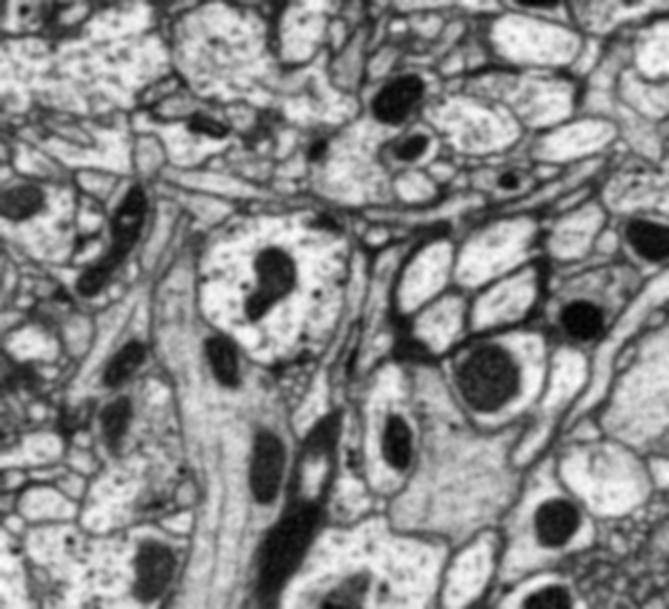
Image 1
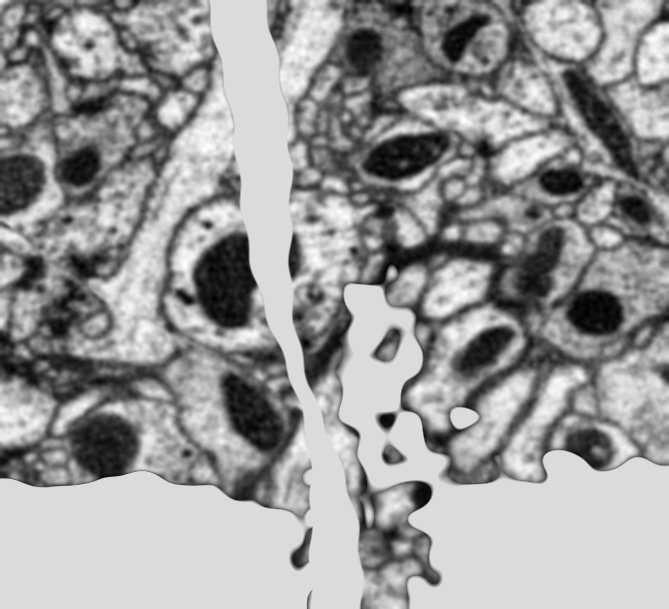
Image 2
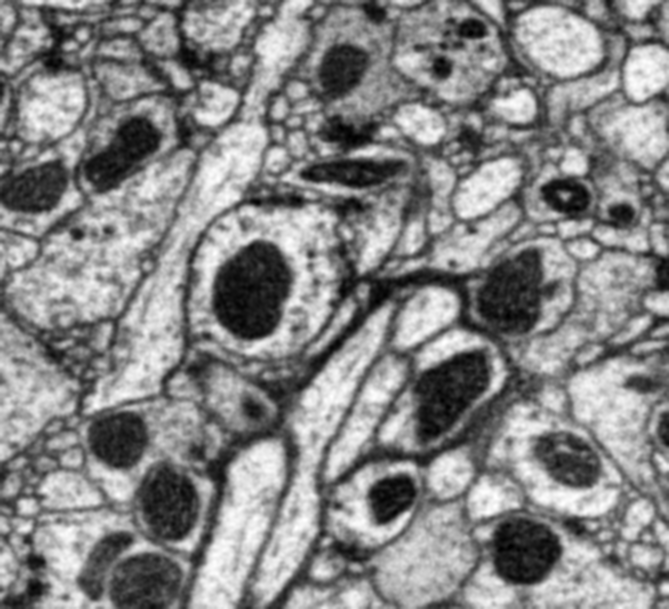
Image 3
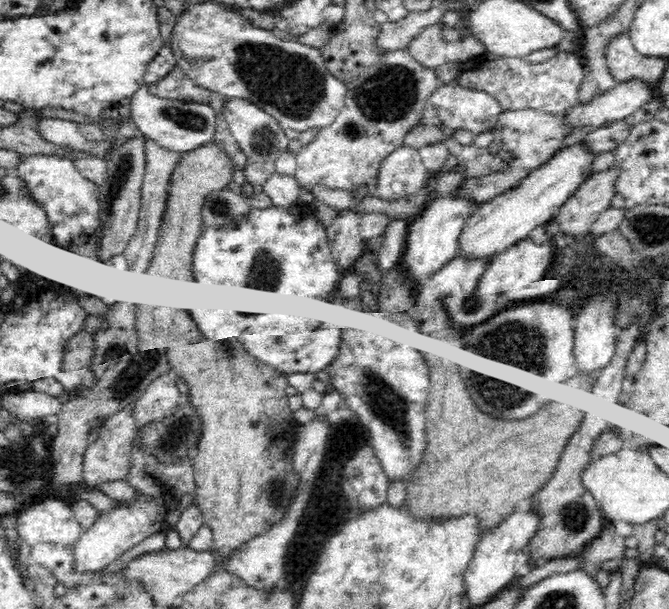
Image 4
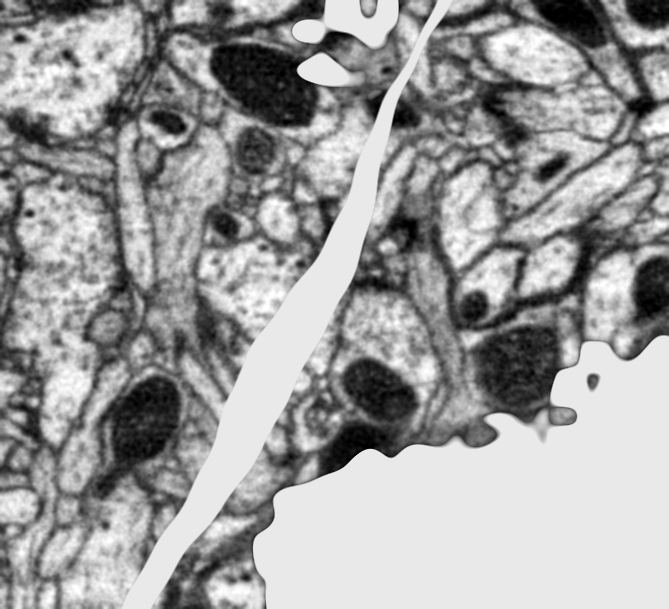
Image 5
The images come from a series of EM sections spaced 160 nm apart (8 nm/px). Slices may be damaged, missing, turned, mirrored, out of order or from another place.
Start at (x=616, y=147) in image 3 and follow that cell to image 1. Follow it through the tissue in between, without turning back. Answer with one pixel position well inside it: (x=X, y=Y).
(x=654, y=102)

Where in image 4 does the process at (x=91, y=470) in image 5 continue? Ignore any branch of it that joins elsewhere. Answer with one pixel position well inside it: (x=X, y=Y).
(x=108, y=459)

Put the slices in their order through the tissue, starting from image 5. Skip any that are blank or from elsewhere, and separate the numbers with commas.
5, 4, 1, 2, 3

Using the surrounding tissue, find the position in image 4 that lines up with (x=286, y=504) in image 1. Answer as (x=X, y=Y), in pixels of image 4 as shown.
(x=295, y=518)

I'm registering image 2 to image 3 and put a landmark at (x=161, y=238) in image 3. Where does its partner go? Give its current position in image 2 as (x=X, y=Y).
(x=132, y=233)

